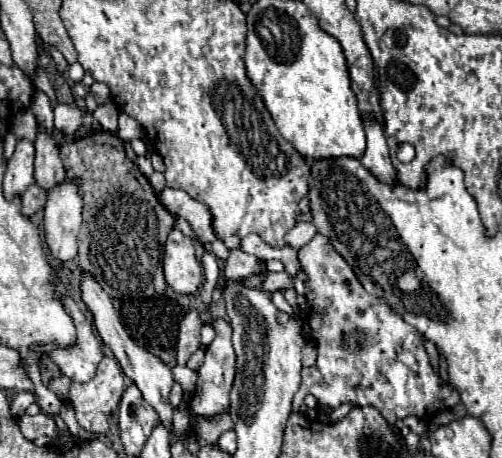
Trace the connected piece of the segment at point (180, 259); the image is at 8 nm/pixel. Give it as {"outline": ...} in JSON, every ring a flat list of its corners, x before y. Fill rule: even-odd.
{"outline":[[177,228,171,230,165,244,163,272,167,284,179,294,193,294,203,280,203,268,197,260,195,244]]}

